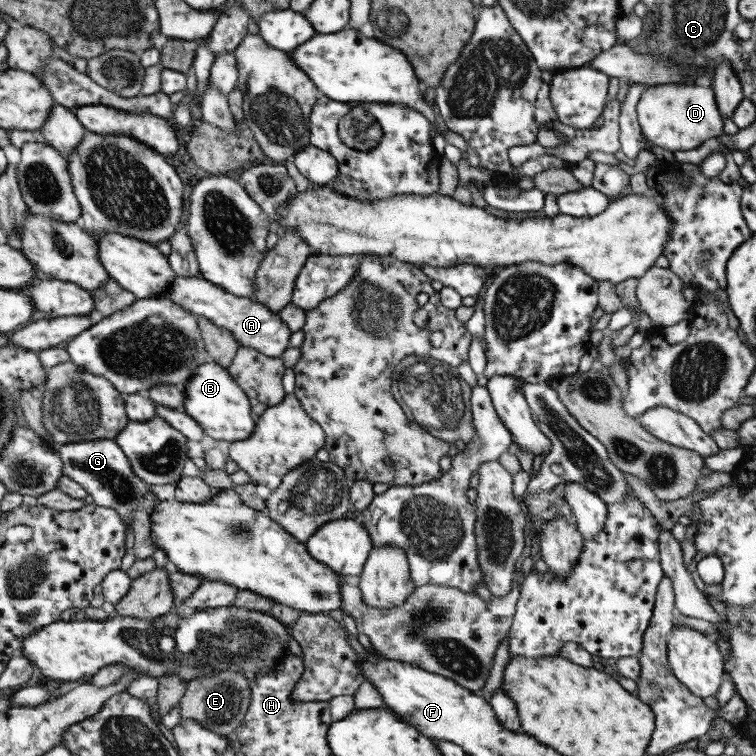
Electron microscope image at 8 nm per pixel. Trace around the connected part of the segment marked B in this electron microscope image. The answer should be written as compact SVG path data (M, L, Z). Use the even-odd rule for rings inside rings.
M209 360L201 366L197 366L193 376L187 378L187 382L183 384L181 393L183 393L182 412L199 423L203 434L208 434L216 441L225 440L231 443L245 440L253 432L255 422L251 416L249 397L231 379L227 369L217 363Z

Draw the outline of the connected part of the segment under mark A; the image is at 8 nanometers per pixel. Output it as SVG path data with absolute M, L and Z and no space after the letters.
M175 276L165 296L191 315L205 318L215 326L229 330L240 346L247 346L247 349L277 358L288 347L291 332L279 319L277 312L273 313L265 305L251 299L233 296L202 277Z

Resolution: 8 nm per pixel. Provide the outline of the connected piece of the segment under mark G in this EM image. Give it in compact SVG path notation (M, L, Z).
M95 439L78 443L65 443L55 448L61 460L61 472L67 478L83 487L88 492L89 501L103 508L111 508L119 516L124 527L125 550L133 545L133 528L135 508L143 508L147 515L153 513L157 497L149 492L149 485L133 473L132 465L117 443L109 439Z

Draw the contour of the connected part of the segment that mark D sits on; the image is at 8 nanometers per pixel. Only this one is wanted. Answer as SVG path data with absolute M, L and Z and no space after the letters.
M705 83L645 86L636 103L635 115L645 140L663 151L691 150L723 133L713 91Z

